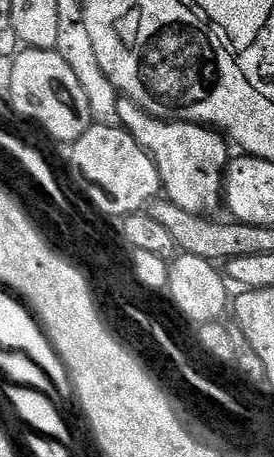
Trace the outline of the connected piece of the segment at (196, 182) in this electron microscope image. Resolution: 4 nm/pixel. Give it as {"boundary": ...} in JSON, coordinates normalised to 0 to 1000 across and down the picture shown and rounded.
{"boundary":[[[453,212],[431,214],[427,236],[438,276],[471,287],[566,352],[599,433],[653,449],[653,457],[682,457],[682,466],[774,473],[777,460],[814,444],[814,394],[843,346],[839,315],[759,276],[686,265],[635,269],[602,256],[544,254]]]}

